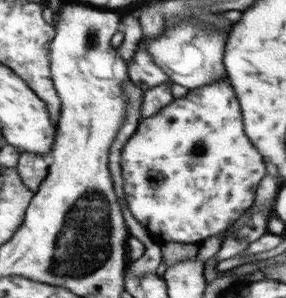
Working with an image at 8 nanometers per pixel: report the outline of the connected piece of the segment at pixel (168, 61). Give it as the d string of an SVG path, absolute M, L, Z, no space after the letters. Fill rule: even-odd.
M181 22L172 26L168 32L158 36L148 45L149 55L174 84L188 87L188 90L212 85L226 75L223 56L228 40L228 32L210 32L204 25L197 22Z

